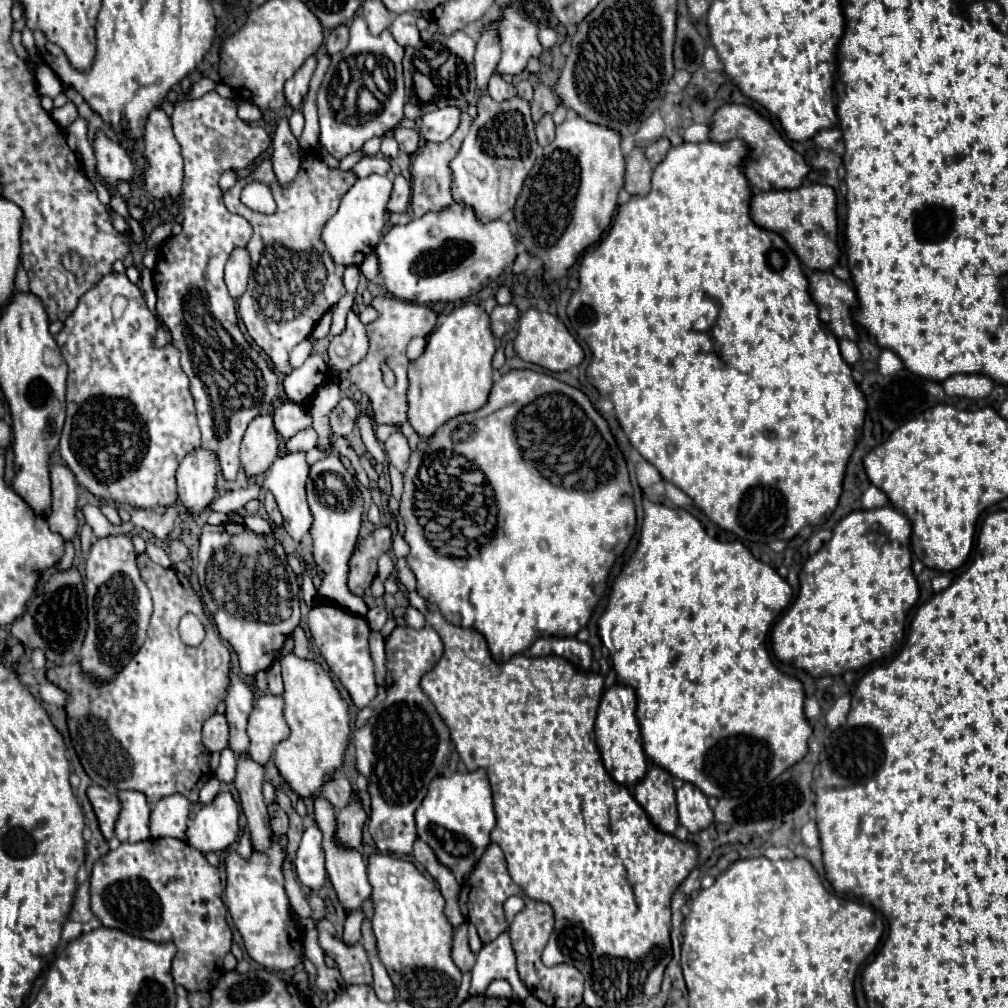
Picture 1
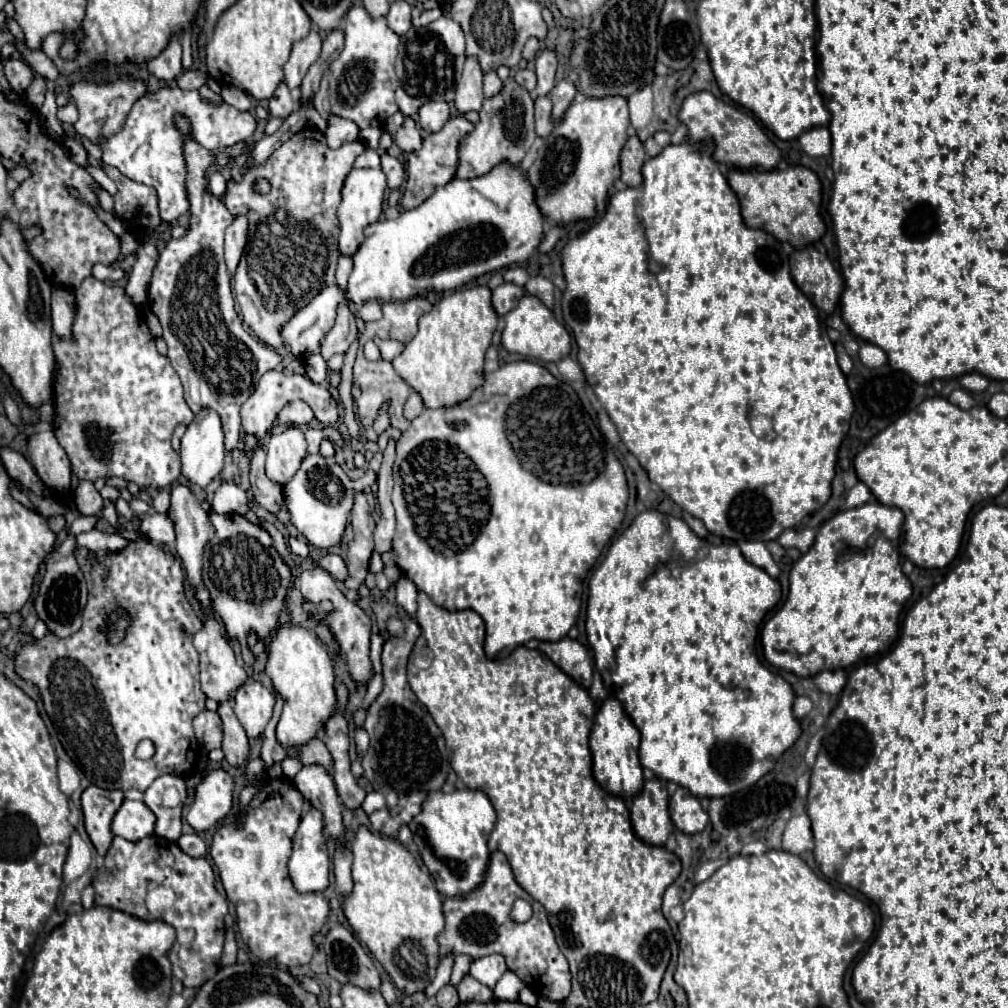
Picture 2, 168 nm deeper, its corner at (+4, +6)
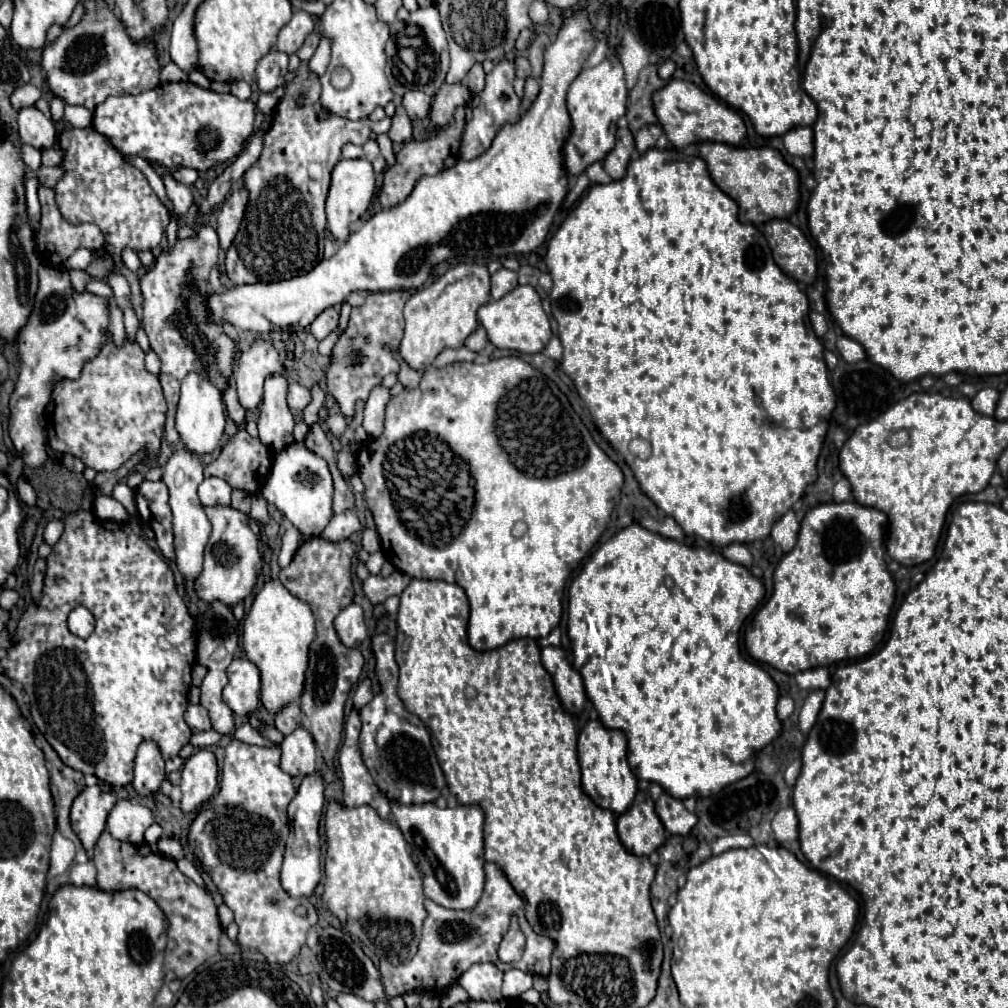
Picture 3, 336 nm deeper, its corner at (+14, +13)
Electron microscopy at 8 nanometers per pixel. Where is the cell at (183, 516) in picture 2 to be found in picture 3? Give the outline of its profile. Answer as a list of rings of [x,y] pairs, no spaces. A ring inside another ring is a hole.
[[[177,447],[169,461],[163,467],[163,481],[169,487],[169,505],[173,511],[173,535],[175,535],[175,555],[177,569],[191,583],[203,565],[203,549],[211,535],[211,523],[203,511],[201,501],[197,499],[197,487],[203,481],[203,459],[195,453],[189,453],[185,447]]]

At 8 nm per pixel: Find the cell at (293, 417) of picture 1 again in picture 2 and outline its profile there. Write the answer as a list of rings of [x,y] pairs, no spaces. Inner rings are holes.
[[[295,400],[289,402],[281,412],[279,412],[279,422],[287,424],[287,426],[309,426],[313,422],[315,414],[309,408],[309,404],[305,404],[303,400]]]

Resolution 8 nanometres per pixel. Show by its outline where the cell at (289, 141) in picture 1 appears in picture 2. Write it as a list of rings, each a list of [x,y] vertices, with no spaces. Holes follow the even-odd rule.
[[[285,82],[275,90],[275,94],[269,100],[269,114],[273,118],[287,118],[291,112],[295,110],[295,104],[289,96],[289,88],[285,86]]]

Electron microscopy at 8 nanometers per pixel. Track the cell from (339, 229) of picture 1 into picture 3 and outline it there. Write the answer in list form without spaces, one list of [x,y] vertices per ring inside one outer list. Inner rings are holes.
[[[341,159],[335,169],[331,171],[331,187],[327,195],[327,227],[331,235],[339,241],[345,241],[349,237],[349,227],[353,221],[357,221],[369,207],[369,201],[375,191],[375,173],[367,159]]]

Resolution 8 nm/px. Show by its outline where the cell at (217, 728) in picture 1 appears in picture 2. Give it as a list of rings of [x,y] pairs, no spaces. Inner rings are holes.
[[[203,710],[193,718],[193,728],[197,740],[207,748],[221,748],[221,738],[223,738],[223,722],[217,712]]]

